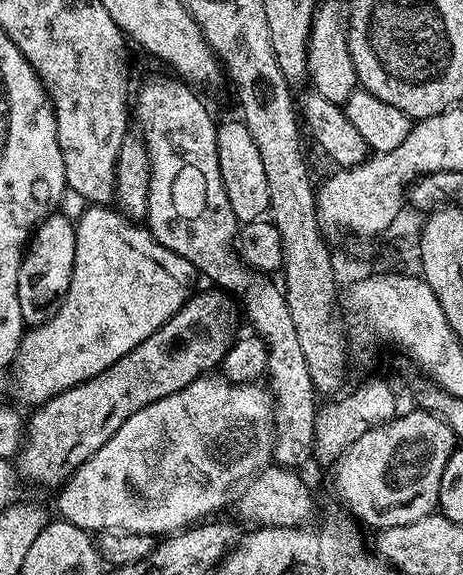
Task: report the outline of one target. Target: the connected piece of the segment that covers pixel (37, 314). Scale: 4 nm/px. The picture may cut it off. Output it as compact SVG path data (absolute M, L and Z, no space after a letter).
M63 212L49 215L31 235L17 272L17 300L21 304L23 321L28 327L49 321L57 308L61 308L63 297L69 292L76 248L75 222L67 219Z

